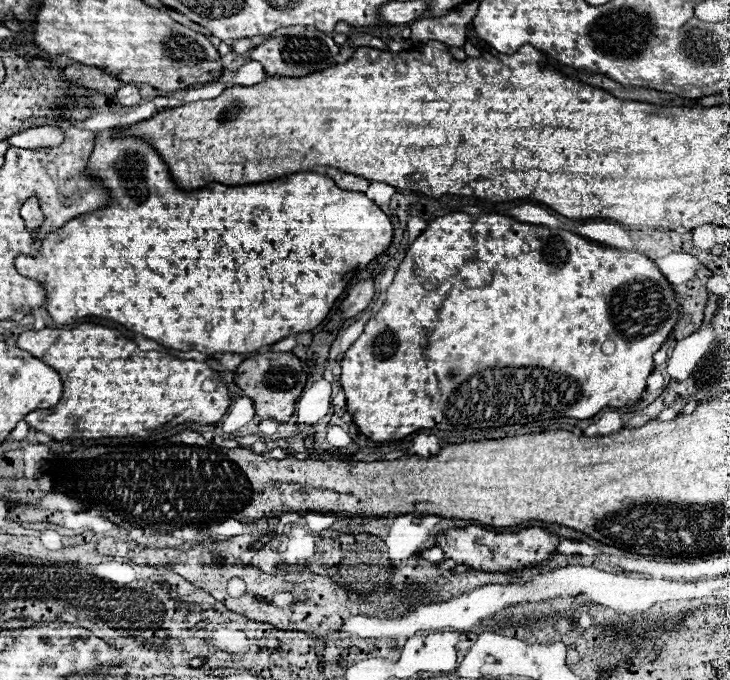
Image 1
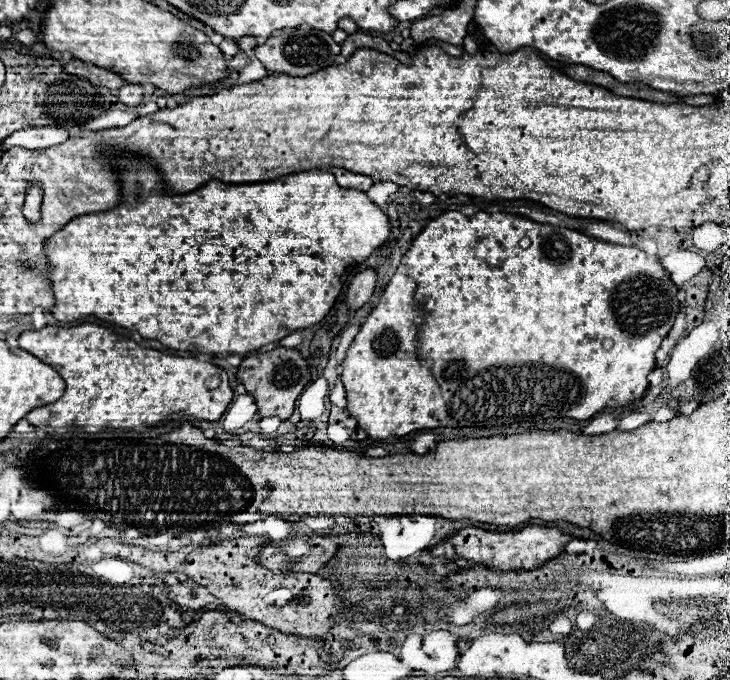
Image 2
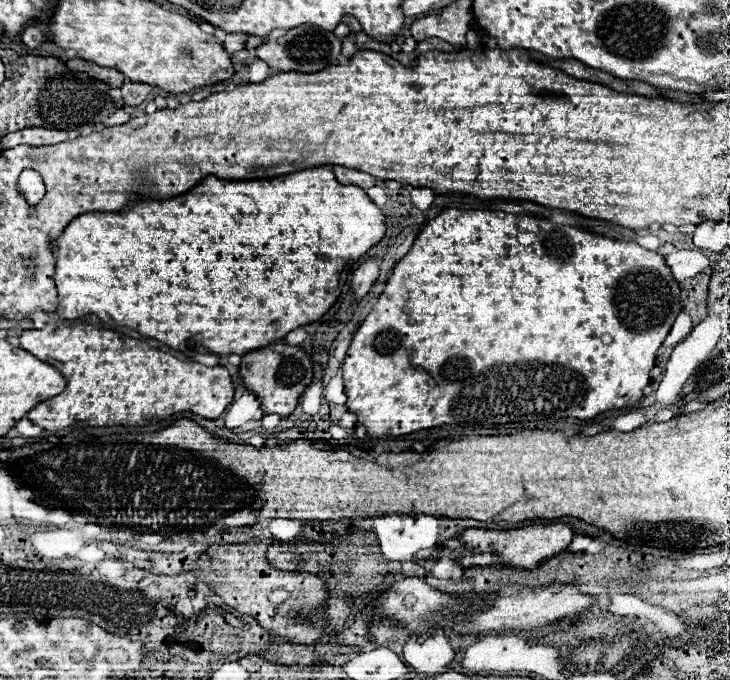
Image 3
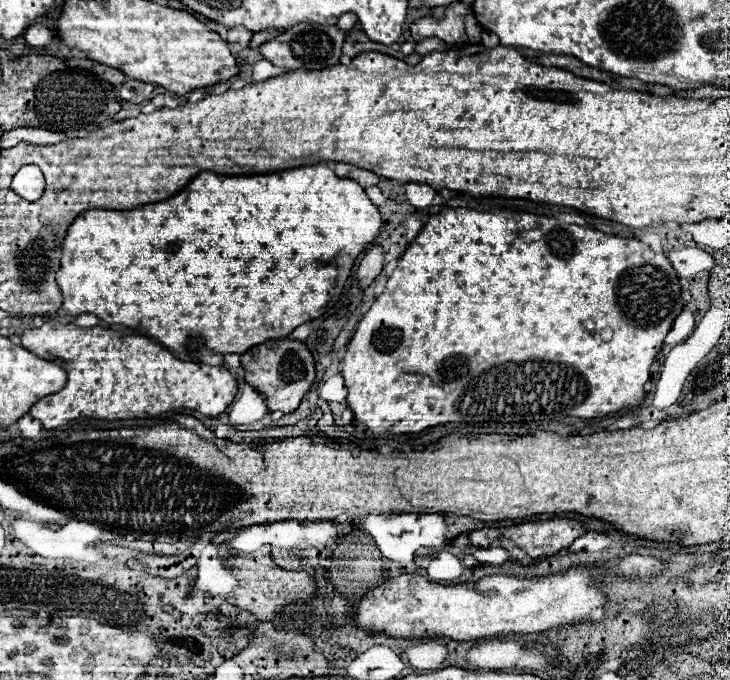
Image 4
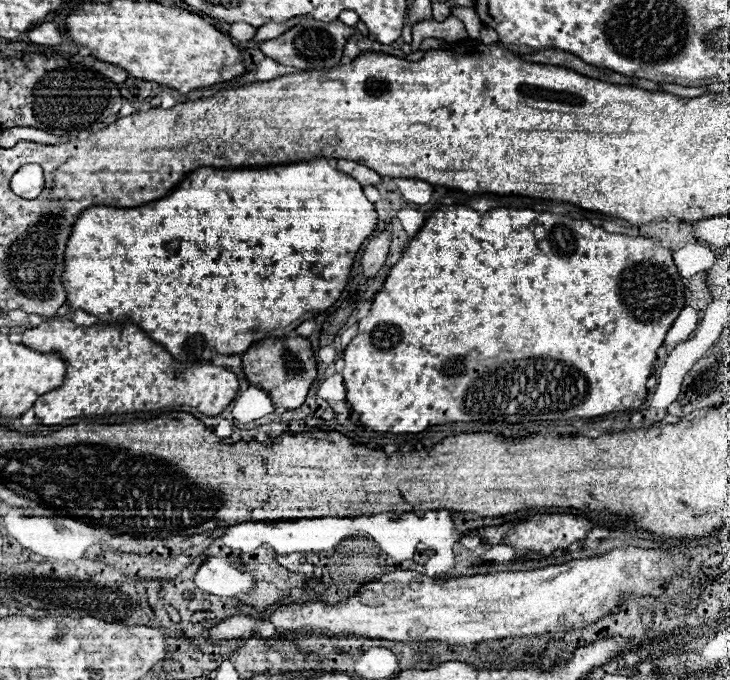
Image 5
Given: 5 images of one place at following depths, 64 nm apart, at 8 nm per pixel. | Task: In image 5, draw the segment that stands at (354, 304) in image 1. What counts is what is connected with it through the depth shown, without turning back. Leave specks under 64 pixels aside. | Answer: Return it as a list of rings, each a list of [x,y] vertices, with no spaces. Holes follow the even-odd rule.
[[[390,224],[388,228],[384,228],[382,232],[376,232],[366,250],[364,250],[364,256],[362,256],[362,268],[364,268],[364,274],[368,278],[376,276],[376,272],[384,266],[384,260],[386,260],[386,254],[388,254],[388,246],[390,246],[390,238],[392,238],[392,232],[390,232]]]

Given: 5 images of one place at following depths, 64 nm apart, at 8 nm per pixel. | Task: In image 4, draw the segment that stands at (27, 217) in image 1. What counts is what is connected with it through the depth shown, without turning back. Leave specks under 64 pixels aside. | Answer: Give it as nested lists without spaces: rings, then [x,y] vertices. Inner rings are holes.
[[[22,166],[12,178],[12,188],[26,200],[38,200],[45,190],[45,178],[38,166]]]

